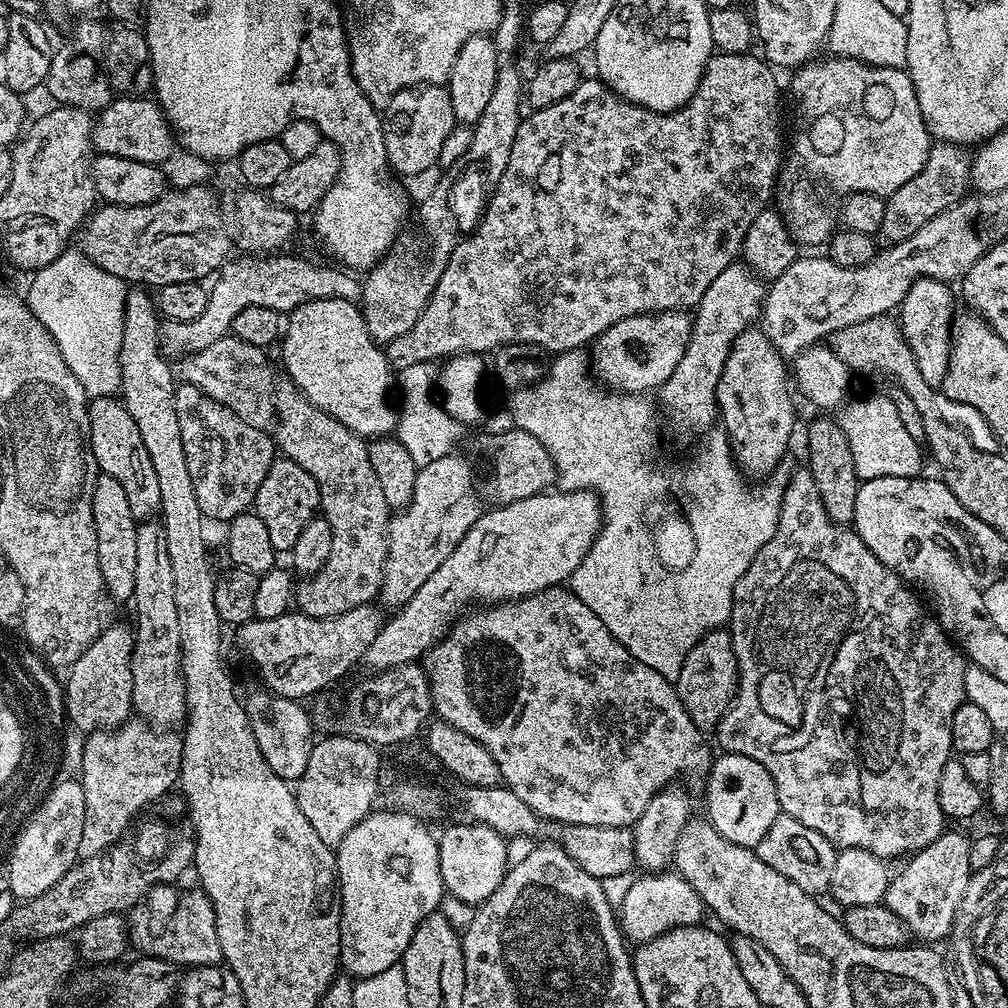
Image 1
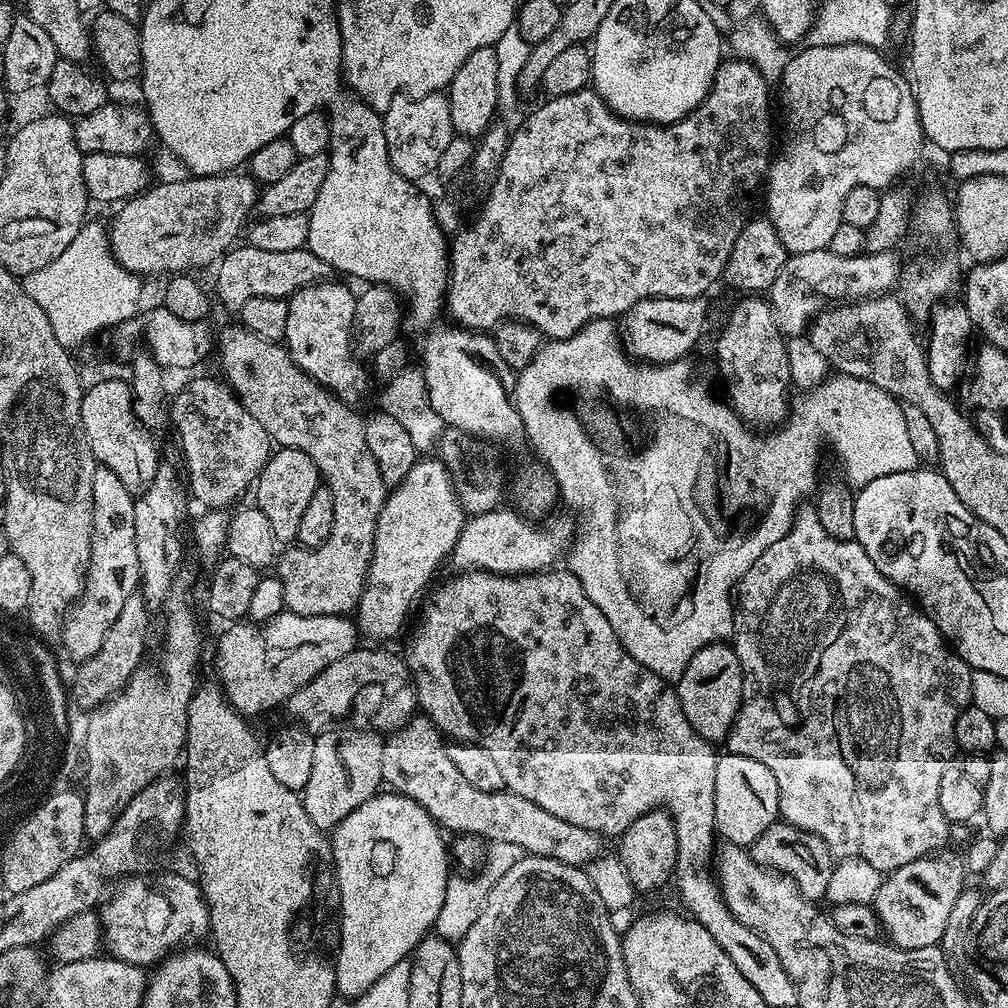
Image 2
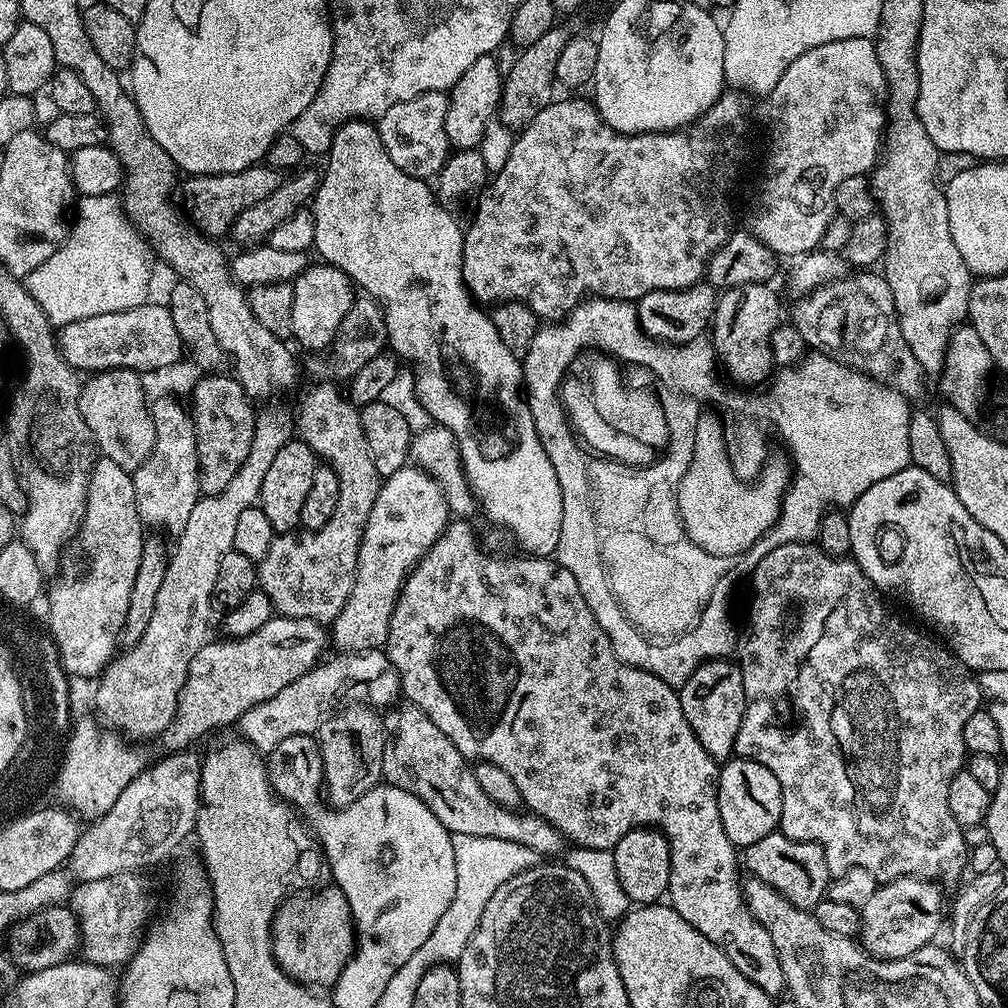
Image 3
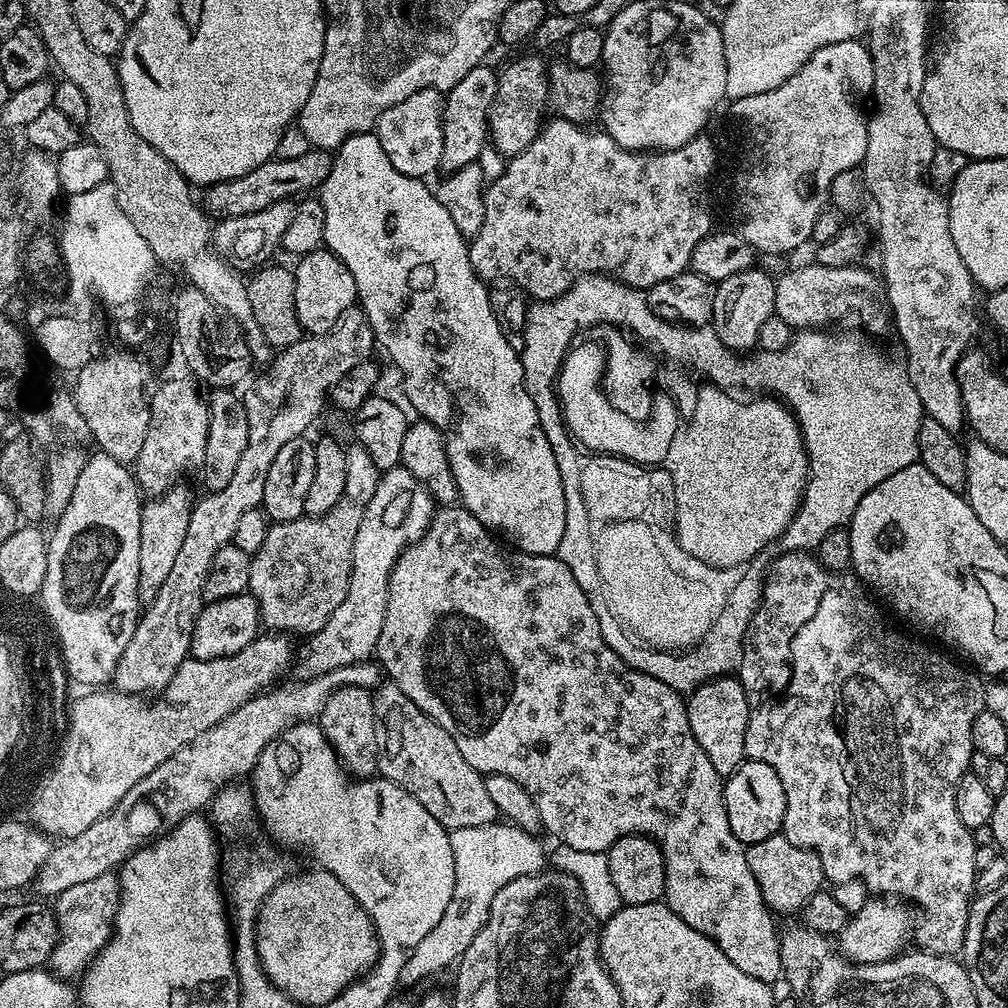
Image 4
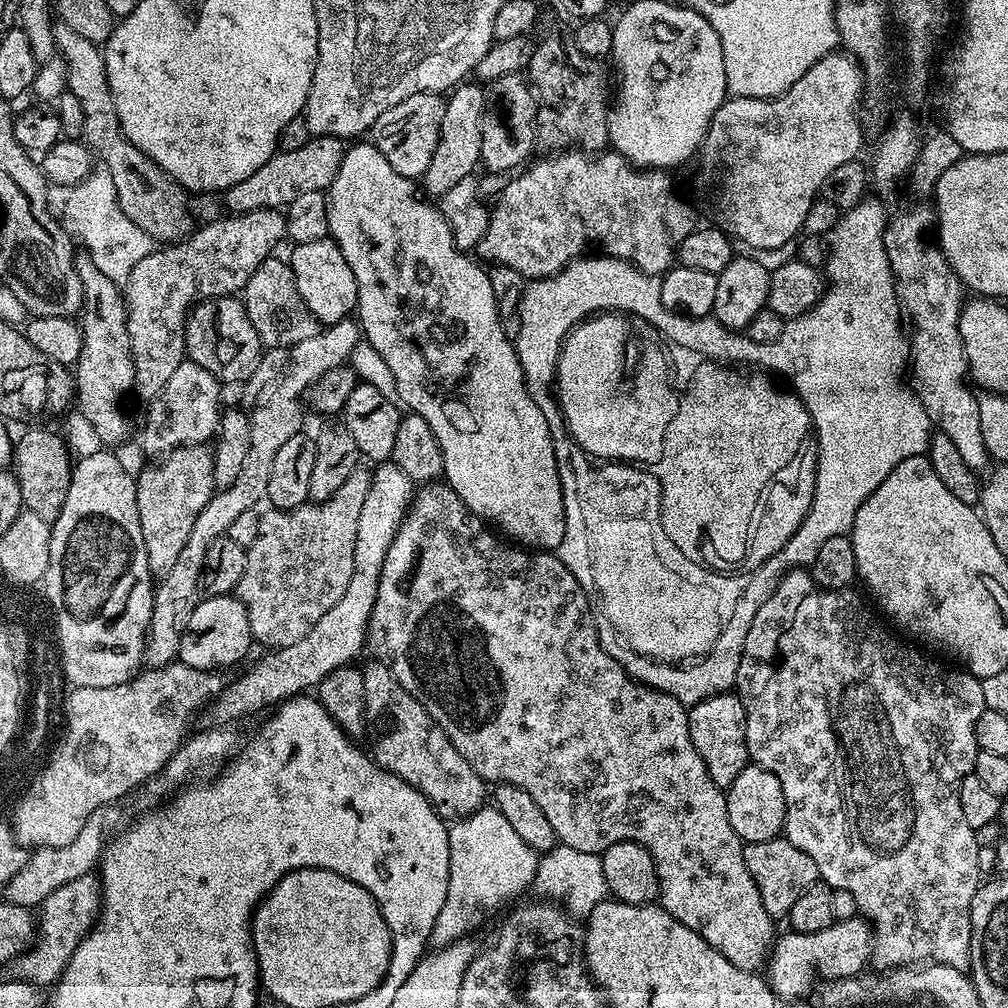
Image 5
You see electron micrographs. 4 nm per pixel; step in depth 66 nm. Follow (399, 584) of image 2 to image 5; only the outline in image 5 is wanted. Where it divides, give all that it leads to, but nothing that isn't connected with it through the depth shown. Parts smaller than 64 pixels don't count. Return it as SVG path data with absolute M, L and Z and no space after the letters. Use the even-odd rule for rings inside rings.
M380 462L375 465L376 472L371 473L372 485L366 494L366 503L362 505L362 515L358 517L358 530L356 531L356 541L354 542L354 574L350 578L350 586L346 586L346 594L318 618L318 622L306 634L306 638L298 638L294 646L277 648L269 651L268 656L264 656L249 672L241 674L237 680L228 680L224 688L217 694L216 699L207 705L203 713L205 725L208 726L232 726L235 720L240 720L243 716L248 716L251 712L260 712L263 708L271 709L281 702L299 694L307 693L315 689L330 674L339 668L349 667L352 660L360 651L365 651L368 639L368 619L372 613L372 607L378 594L378 582L386 554L394 542L394 538L400 529L400 523L408 515L408 509L412 506L414 499L414 482L398 466L391 462Z

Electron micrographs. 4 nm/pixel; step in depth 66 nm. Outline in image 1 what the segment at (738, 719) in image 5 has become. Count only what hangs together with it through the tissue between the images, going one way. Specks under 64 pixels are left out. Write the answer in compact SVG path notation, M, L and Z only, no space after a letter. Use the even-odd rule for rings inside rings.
M714 628L707 632L692 647L690 654L686 654L686 662L682 662L682 670L674 683L688 718L692 719L701 730L715 729L736 696L738 673L732 649L731 631Z

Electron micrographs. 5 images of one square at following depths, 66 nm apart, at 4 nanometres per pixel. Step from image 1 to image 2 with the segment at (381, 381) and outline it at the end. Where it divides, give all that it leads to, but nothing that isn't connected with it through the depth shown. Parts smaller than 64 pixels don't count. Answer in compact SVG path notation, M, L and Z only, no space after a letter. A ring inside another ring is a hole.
M335 279L321 280L288 297L286 334L282 343L308 377L317 380L344 403L356 406L368 392L370 372L352 357L357 293L336 283Z

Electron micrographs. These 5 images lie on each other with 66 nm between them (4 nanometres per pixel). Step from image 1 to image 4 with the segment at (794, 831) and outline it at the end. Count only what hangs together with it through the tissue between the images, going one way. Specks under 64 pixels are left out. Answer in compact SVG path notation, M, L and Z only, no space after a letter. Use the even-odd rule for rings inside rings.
M783 834L747 845L744 853L746 862L750 862L750 874L754 874L754 882L758 882L758 890L762 890L762 898L773 913L799 913L806 902L810 902L810 898L814 898L814 894L825 887L824 871L818 854L808 848L794 846L794 842L787 840Z

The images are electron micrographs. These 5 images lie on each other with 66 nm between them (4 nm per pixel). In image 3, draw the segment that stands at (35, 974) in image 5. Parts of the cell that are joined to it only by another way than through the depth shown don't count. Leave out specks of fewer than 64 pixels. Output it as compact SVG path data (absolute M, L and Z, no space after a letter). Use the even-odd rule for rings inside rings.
M139 871L110 874L110 878L83 881L72 890L70 907L80 923L82 956L87 963L122 966L136 953L152 912L152 896L140 876Z

